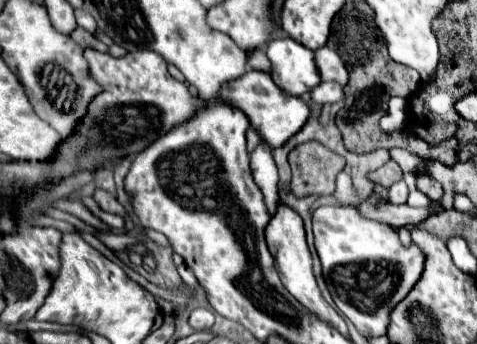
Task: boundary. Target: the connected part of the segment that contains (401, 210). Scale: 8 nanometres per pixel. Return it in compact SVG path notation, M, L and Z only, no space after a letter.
M362 201L356 209L368 219L376 219L380 223L388 223L394 229L398 229L402 225L416 225L416 223L426 221L428 217L438 213L438 207L442 207L442 201L436 201L430 207L410 207L410 205L392 205L392 203L374 207Z

